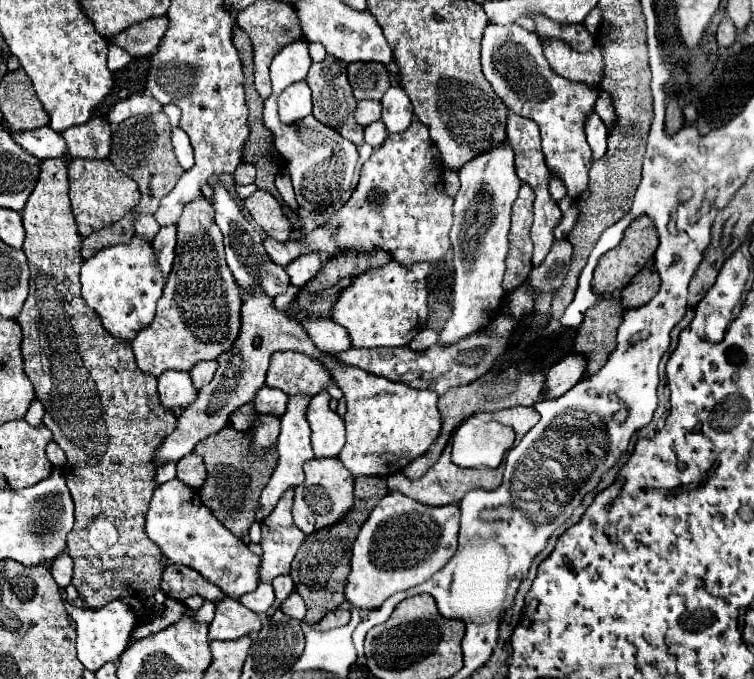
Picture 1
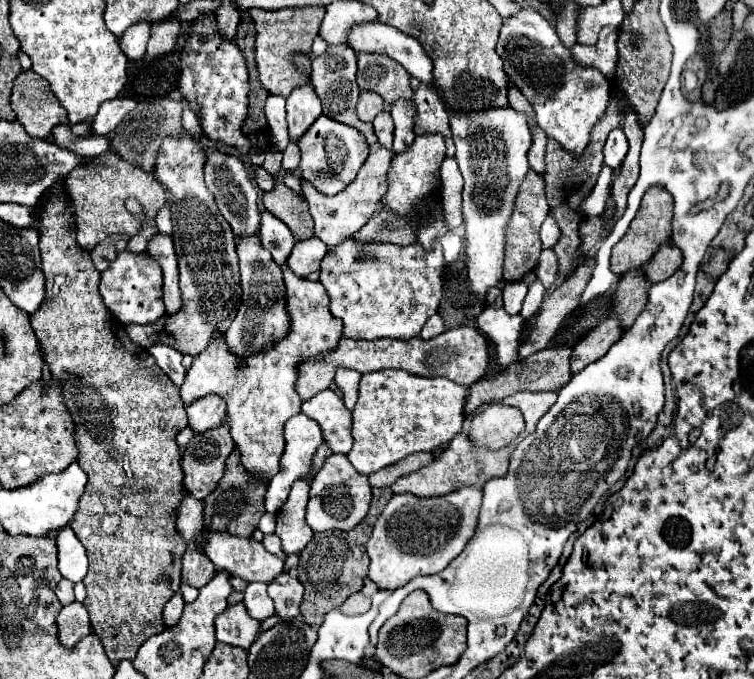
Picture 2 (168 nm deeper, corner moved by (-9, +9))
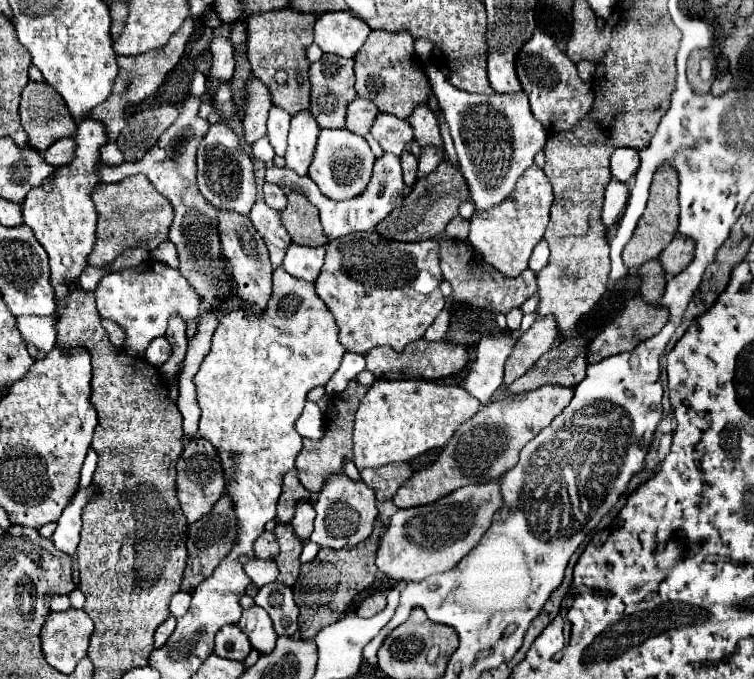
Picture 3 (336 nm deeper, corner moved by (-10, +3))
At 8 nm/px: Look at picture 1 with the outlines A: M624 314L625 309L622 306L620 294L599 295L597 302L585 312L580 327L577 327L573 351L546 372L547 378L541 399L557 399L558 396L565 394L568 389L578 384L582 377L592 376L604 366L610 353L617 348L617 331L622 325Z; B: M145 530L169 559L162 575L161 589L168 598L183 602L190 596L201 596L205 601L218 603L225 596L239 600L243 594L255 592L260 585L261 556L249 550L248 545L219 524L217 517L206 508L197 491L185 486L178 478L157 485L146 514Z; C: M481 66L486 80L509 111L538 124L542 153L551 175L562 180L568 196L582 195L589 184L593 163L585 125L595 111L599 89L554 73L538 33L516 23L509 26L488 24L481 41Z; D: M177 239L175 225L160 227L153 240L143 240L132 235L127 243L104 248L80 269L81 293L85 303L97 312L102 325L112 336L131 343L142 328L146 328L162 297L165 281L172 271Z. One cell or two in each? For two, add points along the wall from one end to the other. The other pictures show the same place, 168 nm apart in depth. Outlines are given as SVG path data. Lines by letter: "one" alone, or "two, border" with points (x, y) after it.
A: two, border (573, 351), (578, 351), (587, 360), (585, 375)
B: two, border (169, 563), (182, 563), (193, 567), (203, 577), (217, 585), (226, 595)
C: one
D: two, border (151, 240), (150, 246), (157, 268), (166, 279)

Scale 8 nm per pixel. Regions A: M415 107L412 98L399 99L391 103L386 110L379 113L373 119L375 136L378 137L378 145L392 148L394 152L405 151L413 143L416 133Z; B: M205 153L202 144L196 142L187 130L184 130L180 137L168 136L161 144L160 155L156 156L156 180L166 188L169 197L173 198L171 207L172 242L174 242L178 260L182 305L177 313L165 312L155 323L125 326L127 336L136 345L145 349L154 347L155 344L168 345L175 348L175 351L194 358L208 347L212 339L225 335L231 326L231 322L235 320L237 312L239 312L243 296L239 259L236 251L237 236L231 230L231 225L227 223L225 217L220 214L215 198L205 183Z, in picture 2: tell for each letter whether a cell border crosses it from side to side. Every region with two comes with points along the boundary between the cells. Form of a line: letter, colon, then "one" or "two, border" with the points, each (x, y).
A: two, border (387, 109), (393, 124), (392, 147)
B: one

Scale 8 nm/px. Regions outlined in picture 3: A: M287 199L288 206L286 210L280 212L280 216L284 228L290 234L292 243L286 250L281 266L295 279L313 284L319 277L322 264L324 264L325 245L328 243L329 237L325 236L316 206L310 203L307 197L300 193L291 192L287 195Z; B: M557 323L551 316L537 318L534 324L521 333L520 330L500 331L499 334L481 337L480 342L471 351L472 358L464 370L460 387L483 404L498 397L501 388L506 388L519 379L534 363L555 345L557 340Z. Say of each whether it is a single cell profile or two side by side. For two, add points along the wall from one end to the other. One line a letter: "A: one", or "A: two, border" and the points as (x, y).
A: two, border (292, 243), (307, 246), (324, 246)
B: two, border (521, 333), (511, 347), (511, 351), (503, 366), (503, 387)

